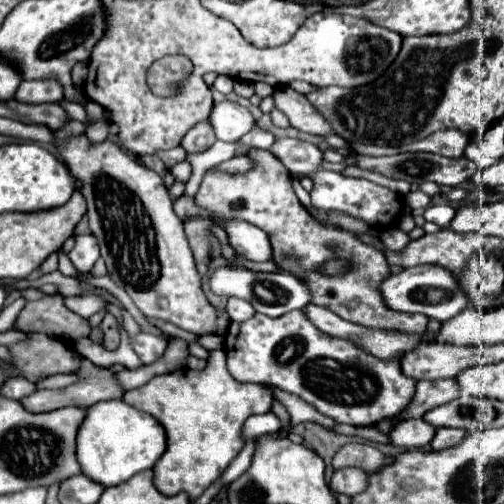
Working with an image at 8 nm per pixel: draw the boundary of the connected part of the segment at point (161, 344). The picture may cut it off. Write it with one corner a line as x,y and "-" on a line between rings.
138,333
130,341
132,341
132,349
138,353
138,357
144,365
158,361
162,357
166,345
168,345
164,339
156,337
156,335
146,335
146,333

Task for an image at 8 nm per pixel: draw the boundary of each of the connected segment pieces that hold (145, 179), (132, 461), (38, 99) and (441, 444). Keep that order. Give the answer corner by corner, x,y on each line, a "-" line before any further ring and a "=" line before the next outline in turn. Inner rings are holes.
80,135
64,143
56,141
56,147
60,149
64,161
68,163
72,175
84,183
82,195
88,203
90,229
98,237
100,255
106,261
110,279
122,289
126,289
126,293
132,297
132,301
146,317
174,323
194,335
206,335
206,333
224,335
230,317
226,313
218,313
208,303
208,299
200,289
200,275
196,271
188,239
184,235
182,219
178,219
178,215
172,209
172,199
168,197
162,177
152,169
137,163
132,155
128,157
129,153
112,141
92,145
86,139
86,135
=
122,399
100,401
88,407
76,437
76,459
82,467
82,473
96,483
102,483
102,487
120,485
134,473
152,469
164,451
164,427
152,415
126,405
=
22,81
14,99
20,103
56,103
58,89
48,81
=
448,427
436,429
436,435
430,441
430,447
436,449
436,451
446,449
446,447
452,447
452,445
460,443
464,439
464,435
466,435
466,431
462,431
462,429
448,429

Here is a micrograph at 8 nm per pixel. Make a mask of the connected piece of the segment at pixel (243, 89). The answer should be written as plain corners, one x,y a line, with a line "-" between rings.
242,80
234,81
233,90
239,96
242,96
247,99
249,99
255,93
254,84
247,81
242,81

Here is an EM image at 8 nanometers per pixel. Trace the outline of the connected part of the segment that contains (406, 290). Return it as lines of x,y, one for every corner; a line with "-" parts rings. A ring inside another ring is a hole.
418,265
402,269
400,273
384,279
380,291
388,307
406,313
424,313
428,317
438,319
440,323
452,319
470,305
470,297
466,295
466,291
462,291
462,285
454,279
454,275
450,275
450,271
446,271
446,267
438,265

